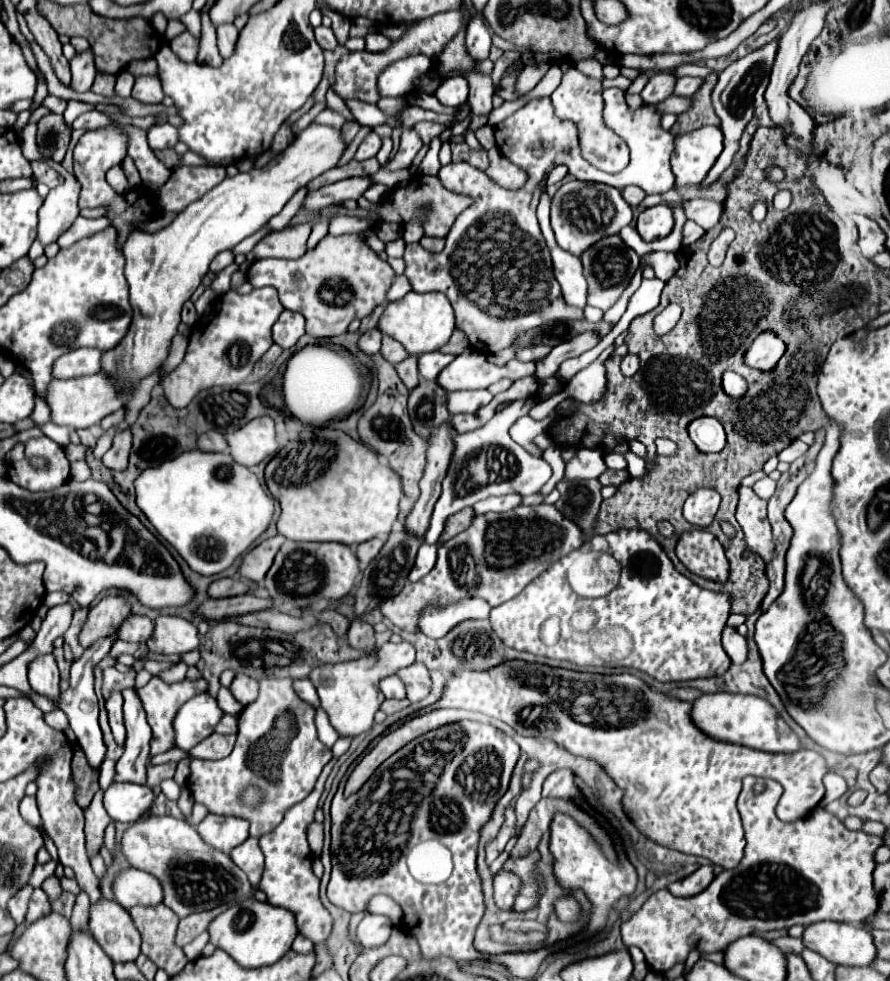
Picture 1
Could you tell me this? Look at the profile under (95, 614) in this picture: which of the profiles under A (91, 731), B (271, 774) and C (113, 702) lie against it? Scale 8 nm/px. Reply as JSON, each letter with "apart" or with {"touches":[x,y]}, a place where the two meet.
{"A":{"touches":[98,641]},"B":"apart","C":"apart"}

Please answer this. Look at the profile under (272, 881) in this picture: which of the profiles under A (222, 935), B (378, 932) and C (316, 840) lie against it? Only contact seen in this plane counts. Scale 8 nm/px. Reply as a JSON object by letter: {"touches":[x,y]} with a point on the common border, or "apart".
{"A":{"touches":[288,910]},"B":"apart","C":{"touches":[307,839]}}

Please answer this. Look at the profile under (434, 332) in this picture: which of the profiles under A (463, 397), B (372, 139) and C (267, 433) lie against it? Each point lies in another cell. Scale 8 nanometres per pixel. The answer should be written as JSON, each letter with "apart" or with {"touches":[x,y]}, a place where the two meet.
{"A":"apart","B":"apart","C":"apart"}

